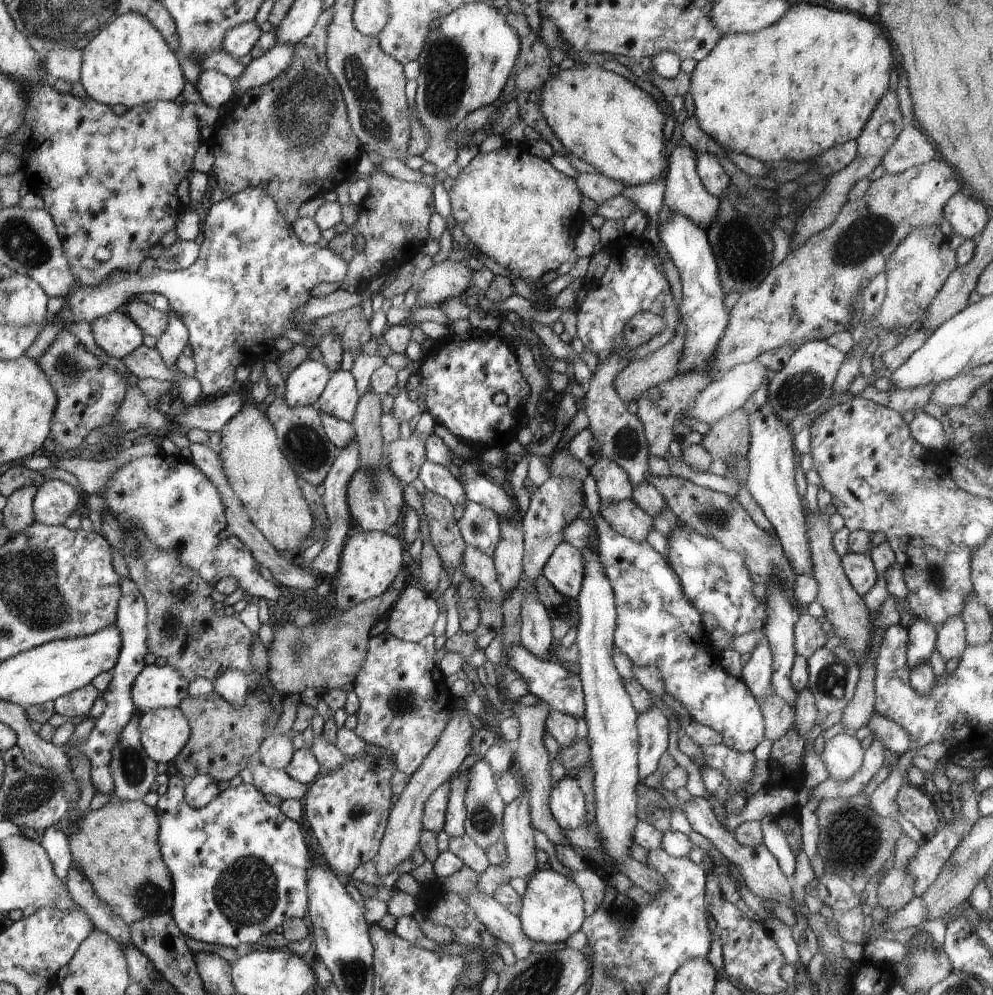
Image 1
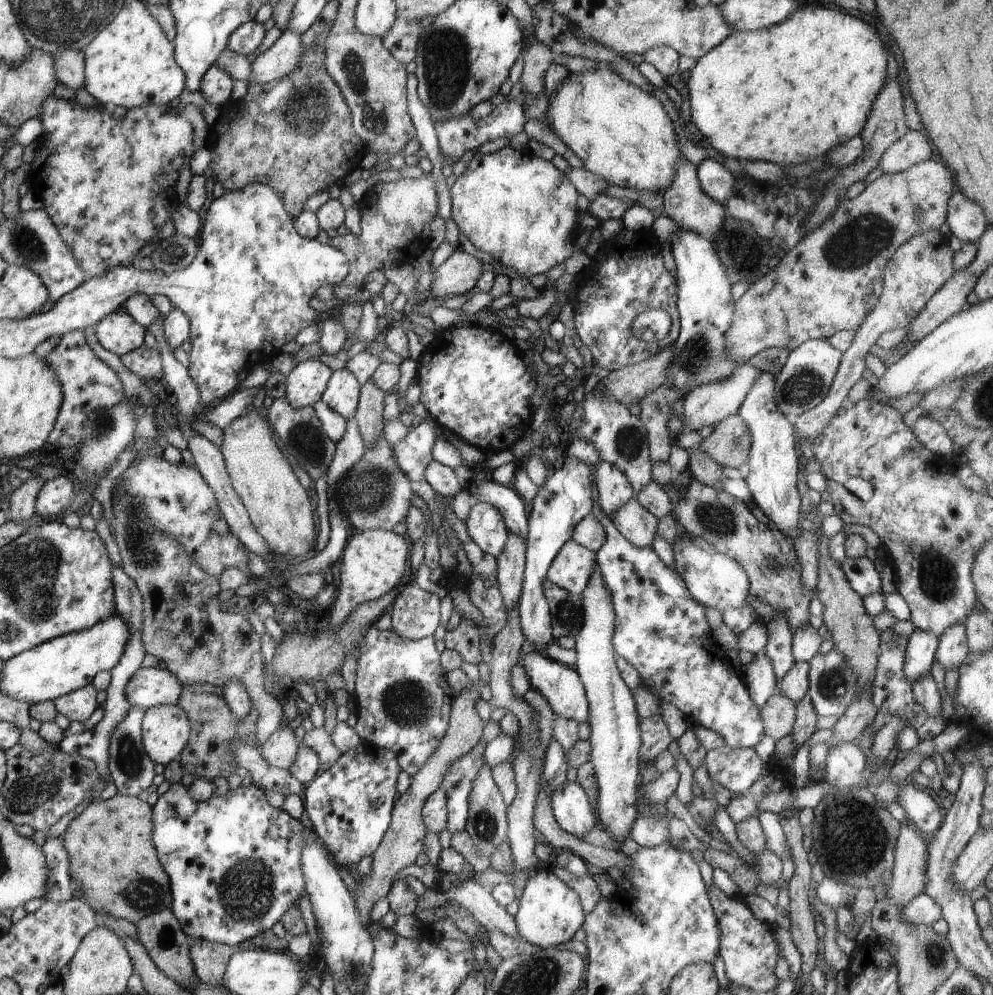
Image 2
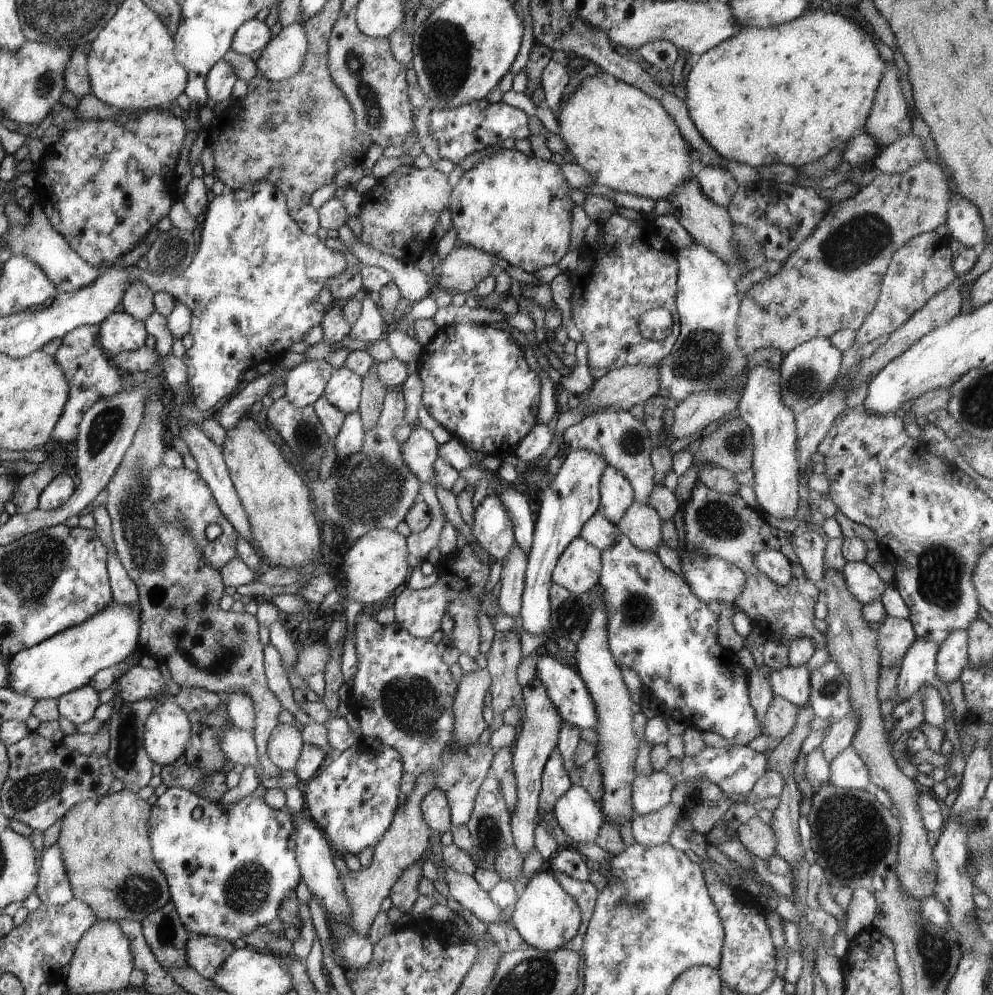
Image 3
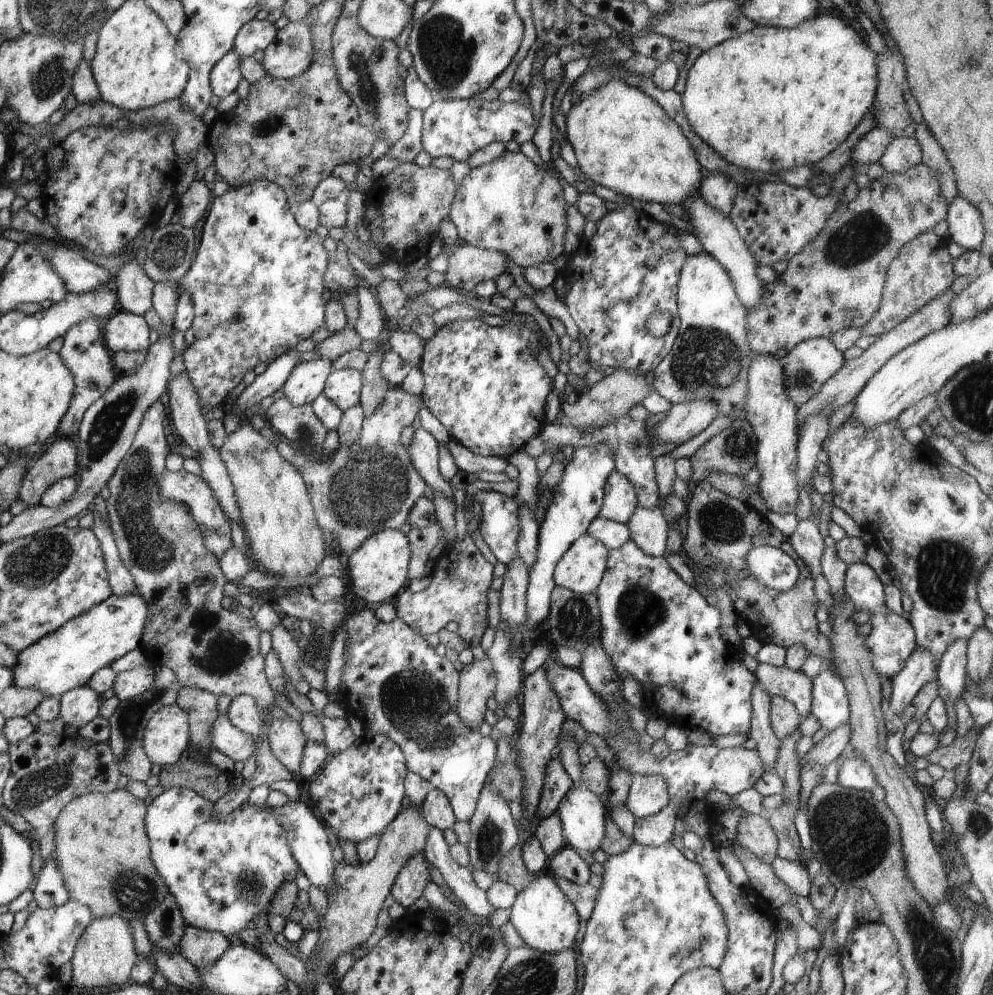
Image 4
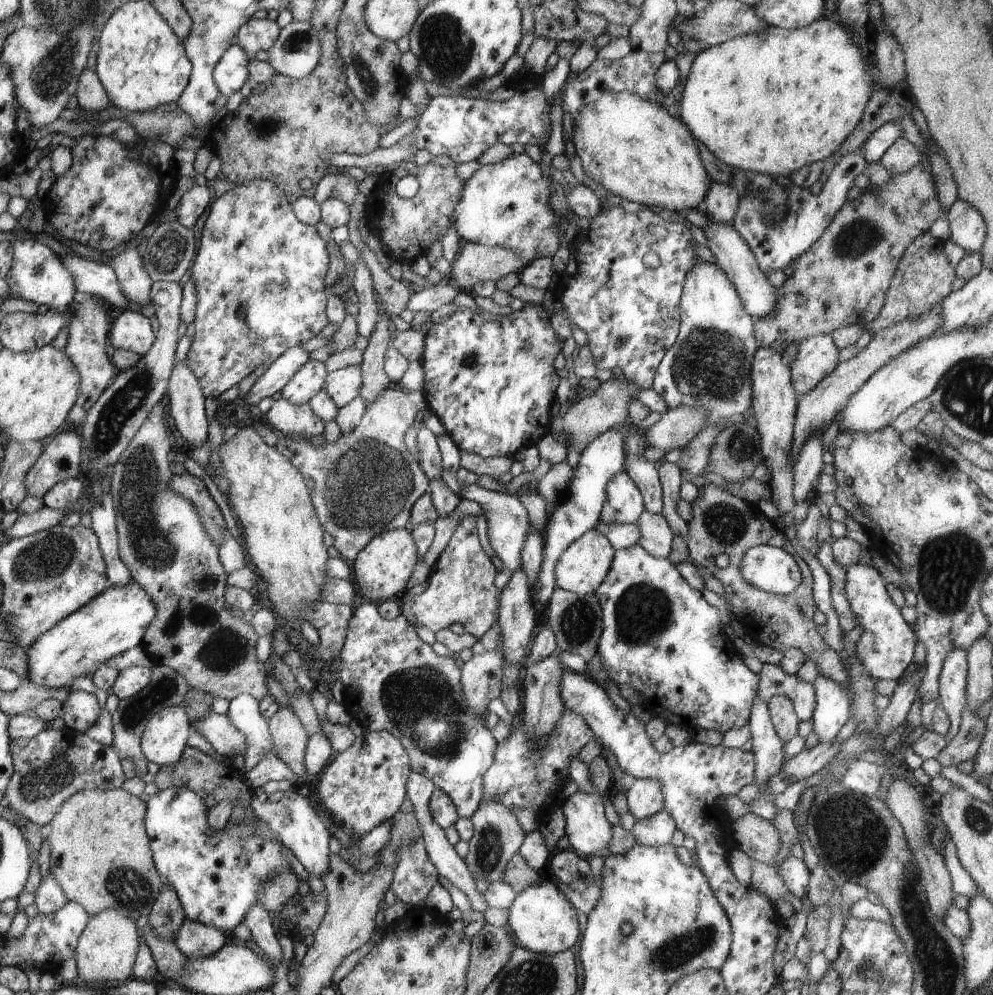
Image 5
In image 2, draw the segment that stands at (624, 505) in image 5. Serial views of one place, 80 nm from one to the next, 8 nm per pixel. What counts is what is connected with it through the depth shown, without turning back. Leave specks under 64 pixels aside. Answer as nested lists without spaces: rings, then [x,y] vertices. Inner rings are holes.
[[[600,461],[594,468],[593,482],[599,505],[610,518],[622,505],[634,498],[636,493],[626,475],[617,466],[606,461]]]

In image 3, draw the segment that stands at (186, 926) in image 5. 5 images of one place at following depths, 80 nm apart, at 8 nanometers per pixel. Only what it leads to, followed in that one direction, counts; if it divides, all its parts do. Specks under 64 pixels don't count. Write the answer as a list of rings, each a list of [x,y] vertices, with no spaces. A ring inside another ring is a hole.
[[[191,934],[186,943],[187,961],[200,976],[211,979],[234,952],[234,943],[210,935]]]

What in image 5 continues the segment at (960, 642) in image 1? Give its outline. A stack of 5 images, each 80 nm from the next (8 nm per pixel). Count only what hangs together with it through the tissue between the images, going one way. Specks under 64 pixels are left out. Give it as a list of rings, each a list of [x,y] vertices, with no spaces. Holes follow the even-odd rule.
[[[955,648],[945,656],[939,674],[937,701],[949,716],[951,727],[945,734],[951,741],[959,731],[961,712],[967,706],[967,649]]]

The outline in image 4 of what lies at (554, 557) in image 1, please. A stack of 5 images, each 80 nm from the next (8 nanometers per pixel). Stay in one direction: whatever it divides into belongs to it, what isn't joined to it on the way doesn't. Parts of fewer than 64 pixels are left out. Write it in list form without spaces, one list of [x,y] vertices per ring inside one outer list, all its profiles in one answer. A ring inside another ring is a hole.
[[[588,533],[580,535],[556,563],[555,584],[579,595],[594,593],[606,572],[608,551]]]

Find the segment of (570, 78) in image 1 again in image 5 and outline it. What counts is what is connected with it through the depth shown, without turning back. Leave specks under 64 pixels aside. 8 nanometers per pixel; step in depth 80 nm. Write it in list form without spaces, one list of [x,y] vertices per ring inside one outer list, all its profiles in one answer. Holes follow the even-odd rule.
[[[604,91],[598,100],[594,101],[594,104],[586,105],[586,108],[582,111],[581,117],[573,124],[572,140],[575,146],[575,154],[580,158],[584,172],[598,184],[602,184],[606,190],[612,192],[612,195],[618,195],[629,201],[637,202],[650,208],[666,208],[673,210],[676,213],[686,210],[686,208],[701,208],[704,200],[707,188],[712,182],[709,174],[704,168],[699,150],[697,147],[697,140],[693,137],[693,134],[688,130],[688,127],[680,120],[670,116],[670,113],[660,104],[651,101],[650,99],[642,98],[637,94],[630,91]]]

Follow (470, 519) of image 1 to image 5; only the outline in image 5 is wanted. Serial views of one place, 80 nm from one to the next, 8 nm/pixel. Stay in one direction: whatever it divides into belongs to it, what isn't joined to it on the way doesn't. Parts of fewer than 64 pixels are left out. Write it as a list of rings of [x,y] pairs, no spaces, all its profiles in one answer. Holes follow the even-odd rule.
[[[476,483],[461,487],[461,498],[468,498],[477,502],[483,510],[487,520],[487,534],[489,543],[495,555],[502,560],[503,565],[511,571],[521,567],[521,552],[524,541],[527,539],[530,524],[529,514],[516,495],[509,495],[502,491],[491,491]]]

